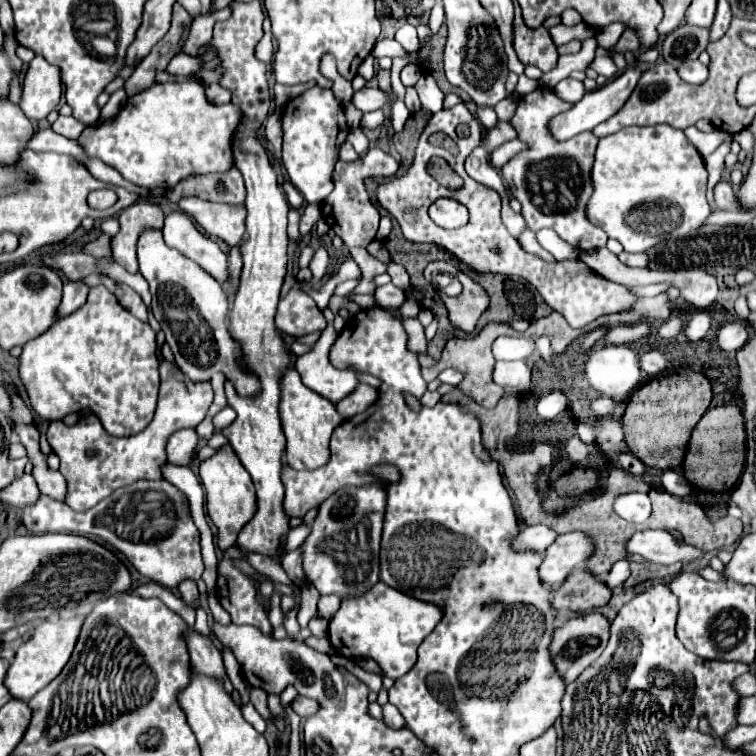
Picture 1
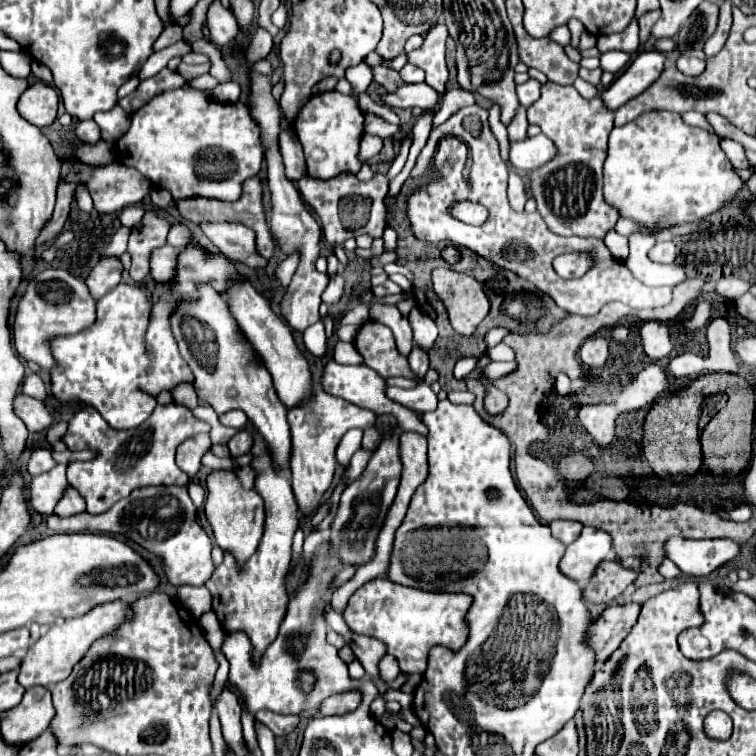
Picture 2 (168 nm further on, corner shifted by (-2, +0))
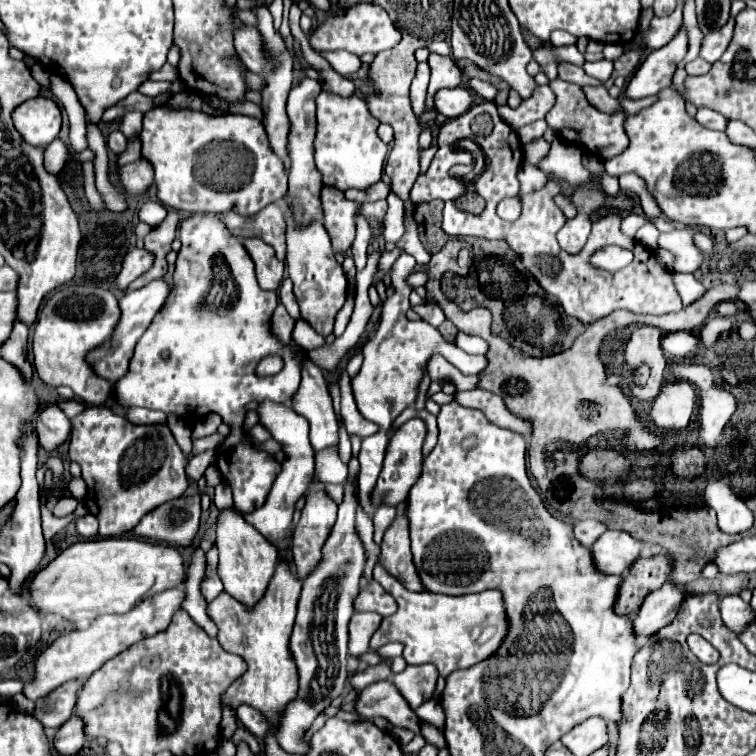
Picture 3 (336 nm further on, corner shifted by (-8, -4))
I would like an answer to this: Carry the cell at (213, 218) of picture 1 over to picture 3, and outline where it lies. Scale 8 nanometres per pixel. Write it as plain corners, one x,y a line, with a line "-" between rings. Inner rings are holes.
242,238
242,244
252,256
260,288
276,290
284,278
284,262
280,262
272,252
272,246
264,244
260,238

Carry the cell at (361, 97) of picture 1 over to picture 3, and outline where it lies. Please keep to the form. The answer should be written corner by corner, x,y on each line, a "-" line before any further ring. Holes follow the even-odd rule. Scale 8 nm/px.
466,86
436,92
436,112
444,114
446,118
456,118
464,114
472,106
472,102
474,94

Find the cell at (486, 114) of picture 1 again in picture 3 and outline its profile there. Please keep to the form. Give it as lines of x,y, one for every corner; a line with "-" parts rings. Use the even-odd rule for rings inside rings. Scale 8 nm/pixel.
560,136
554,138
548,156
544,156
544,160
536,168
542,170
546,176
564,180
572,186
578,186
588,178
588,170
582,164
582,150
574,144
564,142

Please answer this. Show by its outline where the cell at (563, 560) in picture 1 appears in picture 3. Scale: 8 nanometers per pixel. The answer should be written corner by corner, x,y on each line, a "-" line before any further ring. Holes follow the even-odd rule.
614,530
614,532
604,532
592,544
590,552
592,552
592,558
596,560
596,568
600,568
600,572
620,576
638,558
642,548
644,548
644,544
636,538
632,538
628,532

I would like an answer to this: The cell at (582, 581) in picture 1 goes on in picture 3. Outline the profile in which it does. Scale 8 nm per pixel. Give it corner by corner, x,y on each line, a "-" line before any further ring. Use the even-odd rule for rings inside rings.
658,554
650,558
638,558
632,568
622,576
620,592
616,598
616,614
634,614
644,596
660,588
670,574
670,556

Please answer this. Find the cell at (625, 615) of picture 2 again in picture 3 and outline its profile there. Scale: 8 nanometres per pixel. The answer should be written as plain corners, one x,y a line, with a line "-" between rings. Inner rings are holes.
664,584
662,588
650,592
644,604
634,616
632,628
636,628
638,638
648,638
660,628
670,624
678,612
678,604
684,600
684,592
674,584

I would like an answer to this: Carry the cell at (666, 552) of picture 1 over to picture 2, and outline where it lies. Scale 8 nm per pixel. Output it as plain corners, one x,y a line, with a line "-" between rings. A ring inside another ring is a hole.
670,538
666,544
668,558
688,576
708,576
722,564
730,562
742,552
744,544
718,538
718,540
686,540
686,538

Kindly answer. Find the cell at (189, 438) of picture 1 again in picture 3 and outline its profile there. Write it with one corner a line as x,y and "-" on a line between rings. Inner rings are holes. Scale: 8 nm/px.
206,450
206,452
196,454
196,456
186,464
186,474
188,474
188,478
200,480
202,474
204,474
204,470
206,470
210,464
216,462
216,456
218,456
216,450

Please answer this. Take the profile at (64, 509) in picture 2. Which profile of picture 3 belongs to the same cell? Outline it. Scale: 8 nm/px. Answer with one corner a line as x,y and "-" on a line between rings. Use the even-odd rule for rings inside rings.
80,516
76,520
76,530
78,530
80,536
86,536
86,538
96,536
96,532
98,532
98,520
94,516

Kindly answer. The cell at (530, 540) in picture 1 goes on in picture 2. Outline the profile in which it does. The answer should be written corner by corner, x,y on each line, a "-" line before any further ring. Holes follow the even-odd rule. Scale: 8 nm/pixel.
554,520
550,528
558,540
562,540
564,544
572,544
580,536
584,524
574,522
574,520

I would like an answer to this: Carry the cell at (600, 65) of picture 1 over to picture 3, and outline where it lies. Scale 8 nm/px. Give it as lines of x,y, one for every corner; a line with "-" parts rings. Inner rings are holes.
598,60
598,62
584,62
584,72
596,80
608,80
612,74
612,62
610,60

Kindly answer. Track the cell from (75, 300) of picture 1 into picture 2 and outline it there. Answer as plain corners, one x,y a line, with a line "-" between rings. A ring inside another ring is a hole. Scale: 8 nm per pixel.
118,256
102,258
102,262
98,262
96,268
90,272
90,276
86,278
90,294
96,300
100,300
106,292
110,292
112,288
116,288
120,284
122,272
124,272
124,266

